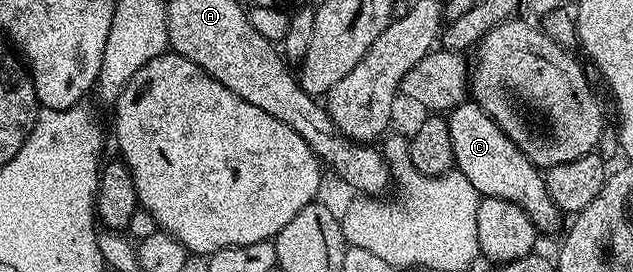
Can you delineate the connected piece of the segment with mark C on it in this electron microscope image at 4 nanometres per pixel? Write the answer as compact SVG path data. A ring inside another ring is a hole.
M467 99L455 109L449 110L448 120L457 172L466 176L468 183L476 187L479 195L516 203L539 231L557 227L560 210L554 206L543 170L522 154L520 147L516 147L516 143L512 143L512 139L500 131L498 124L473 99Z

